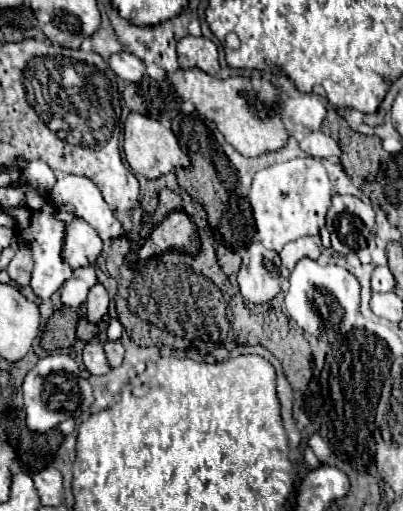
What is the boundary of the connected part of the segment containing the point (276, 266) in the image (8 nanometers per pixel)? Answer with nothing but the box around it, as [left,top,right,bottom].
[238,242,280,302]

